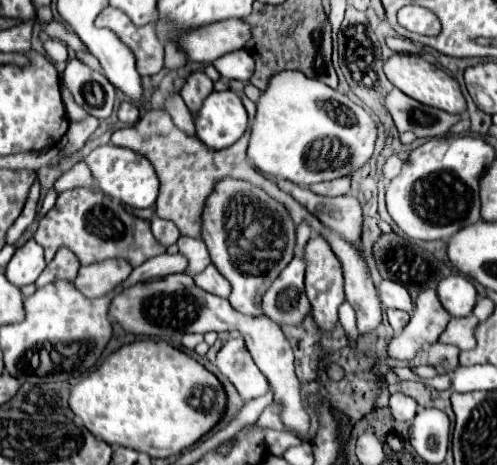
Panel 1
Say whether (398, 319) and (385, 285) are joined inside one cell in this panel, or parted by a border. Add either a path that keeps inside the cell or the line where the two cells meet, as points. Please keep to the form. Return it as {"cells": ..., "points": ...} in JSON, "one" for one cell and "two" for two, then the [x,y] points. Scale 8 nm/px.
{"cells":"two","points":[[386,309],[393,308],[403,310],[409,312],[410,314]]}

